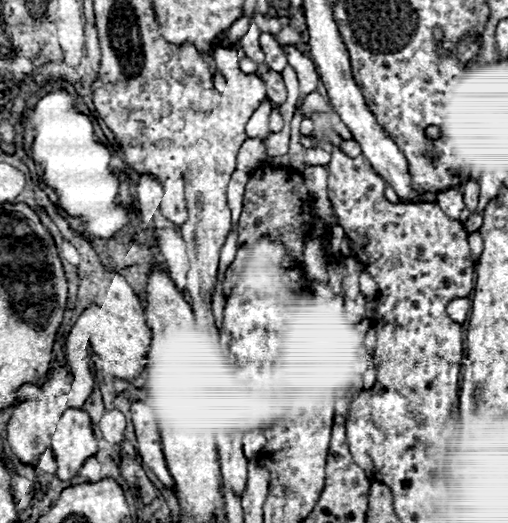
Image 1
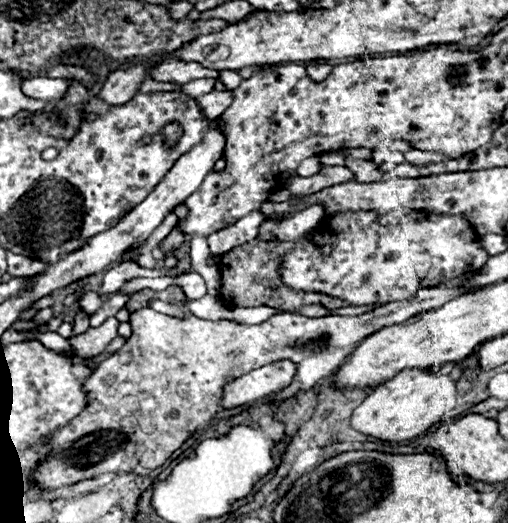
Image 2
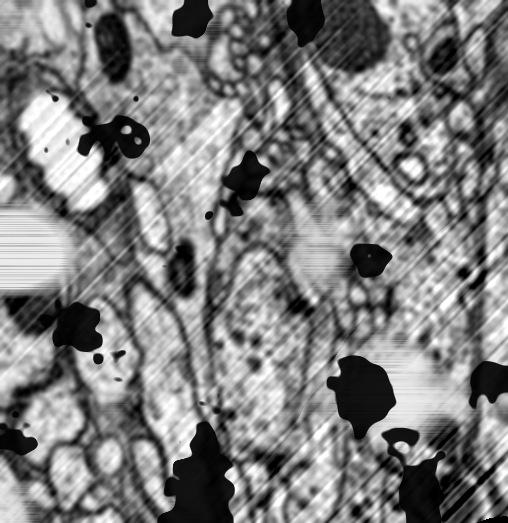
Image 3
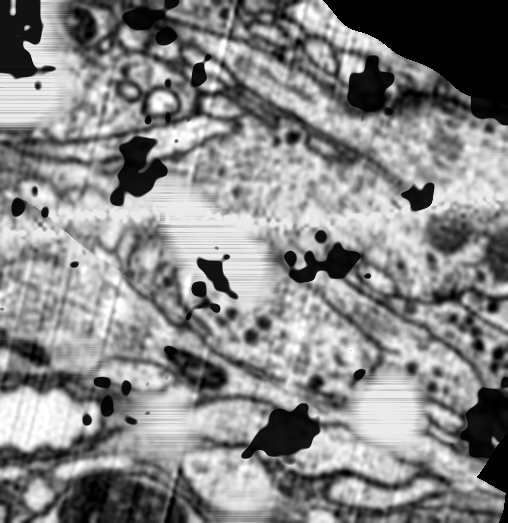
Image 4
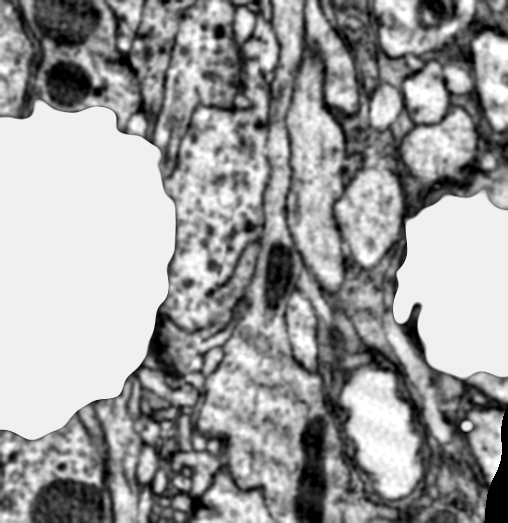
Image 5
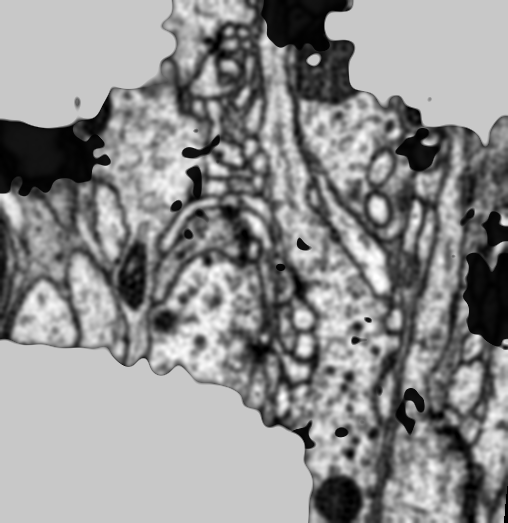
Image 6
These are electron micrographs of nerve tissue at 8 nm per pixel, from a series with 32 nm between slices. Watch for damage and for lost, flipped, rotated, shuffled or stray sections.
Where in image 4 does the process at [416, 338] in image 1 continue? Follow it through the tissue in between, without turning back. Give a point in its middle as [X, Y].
[421, 234]

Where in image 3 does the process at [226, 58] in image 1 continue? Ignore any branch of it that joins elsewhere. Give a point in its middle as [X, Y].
[221, 62]

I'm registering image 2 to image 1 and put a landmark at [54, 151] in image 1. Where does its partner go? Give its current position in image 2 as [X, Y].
[215, 494]

